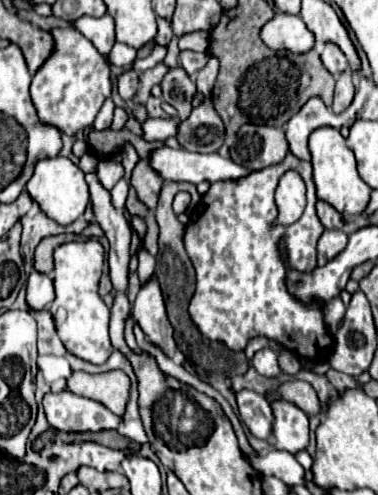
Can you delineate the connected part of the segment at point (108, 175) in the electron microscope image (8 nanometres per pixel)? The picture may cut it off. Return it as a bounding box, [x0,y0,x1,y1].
[97,160,123,190]

